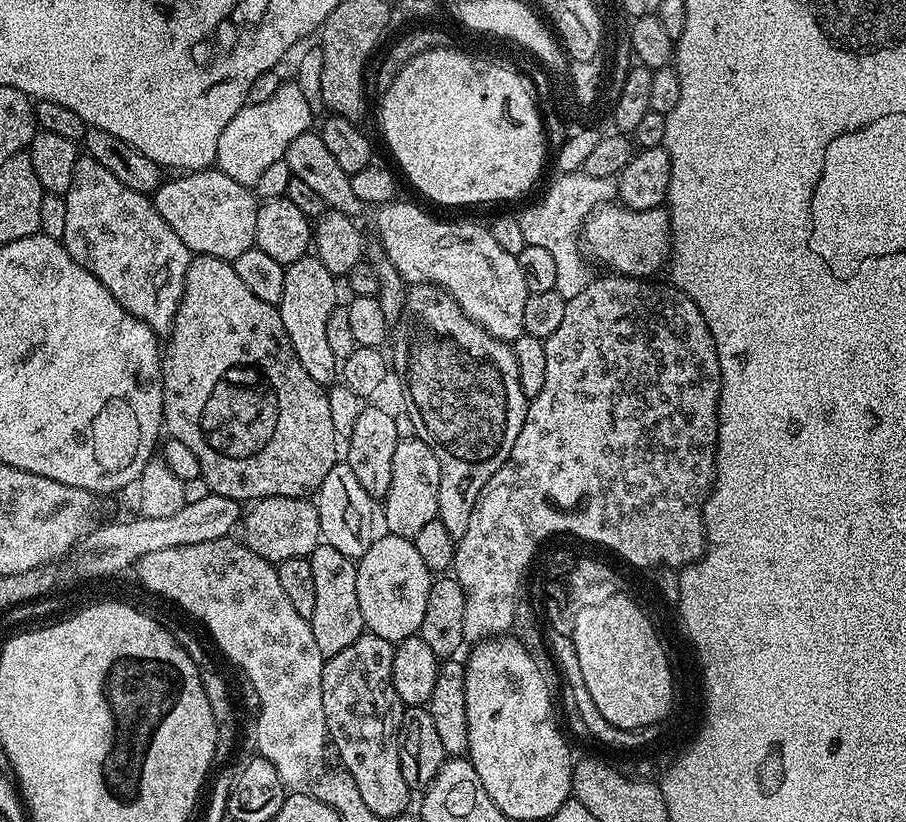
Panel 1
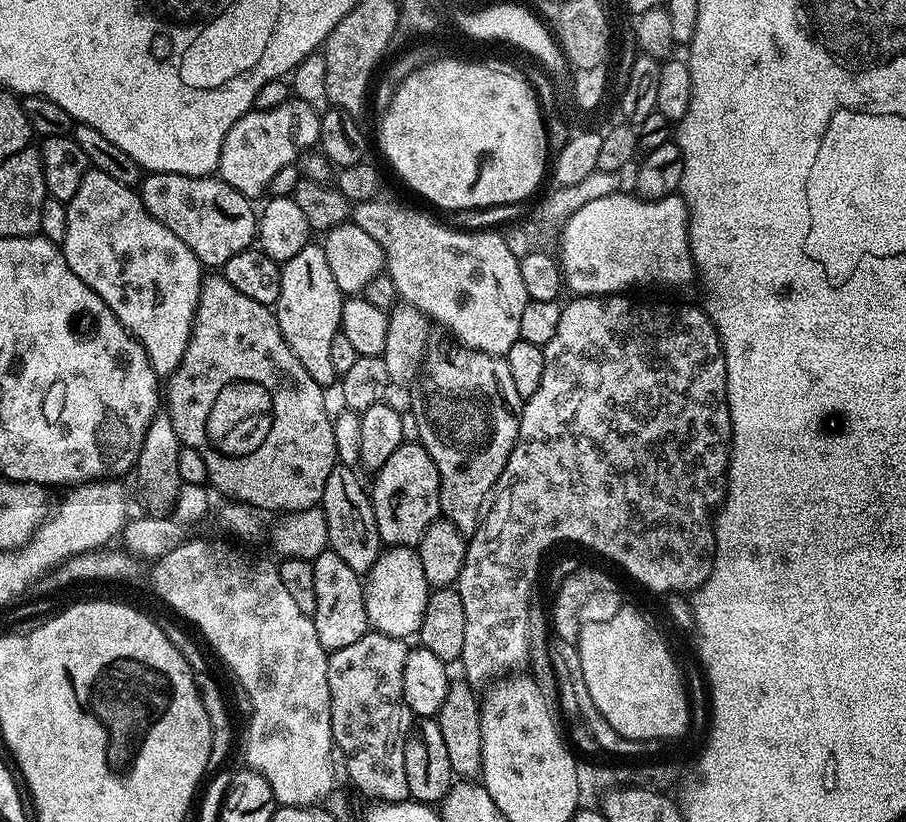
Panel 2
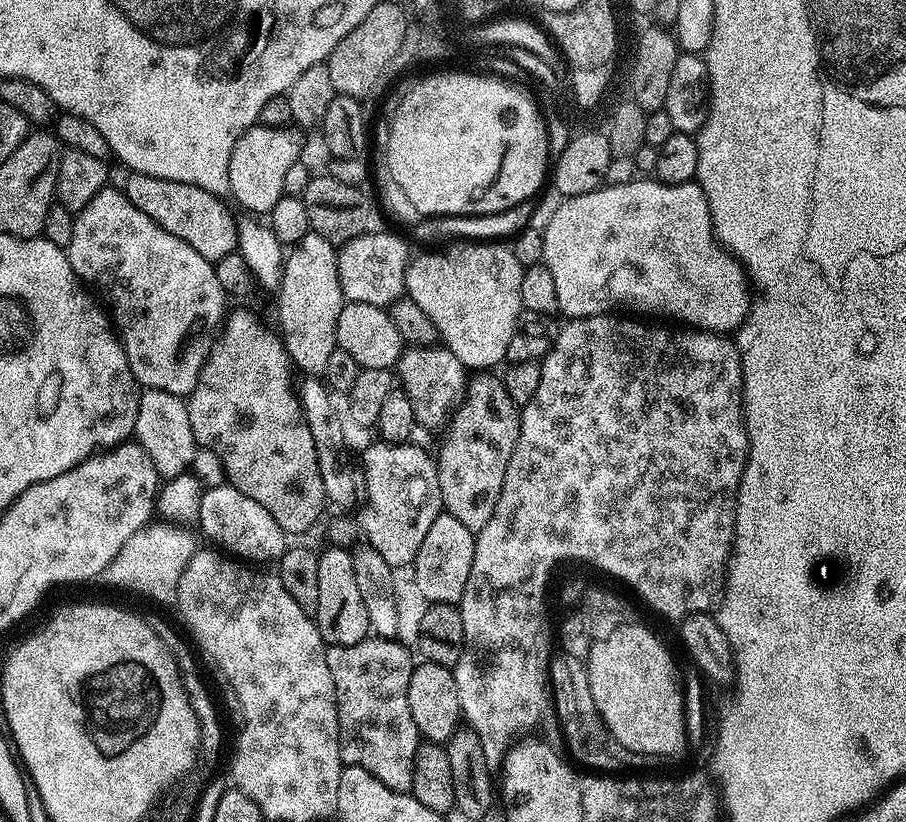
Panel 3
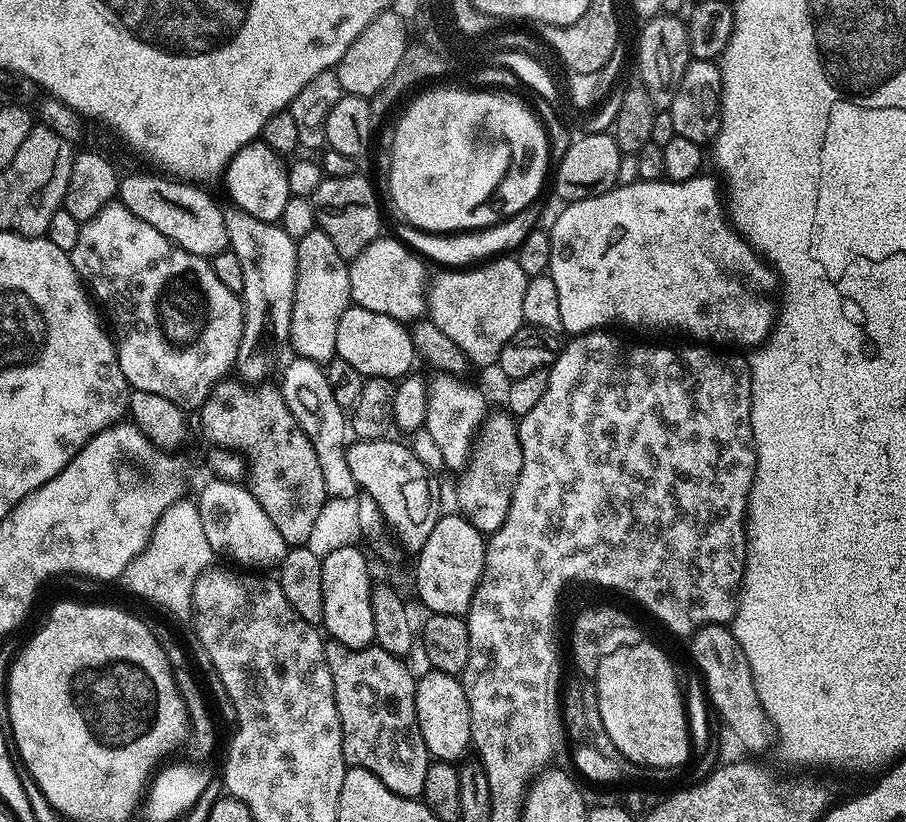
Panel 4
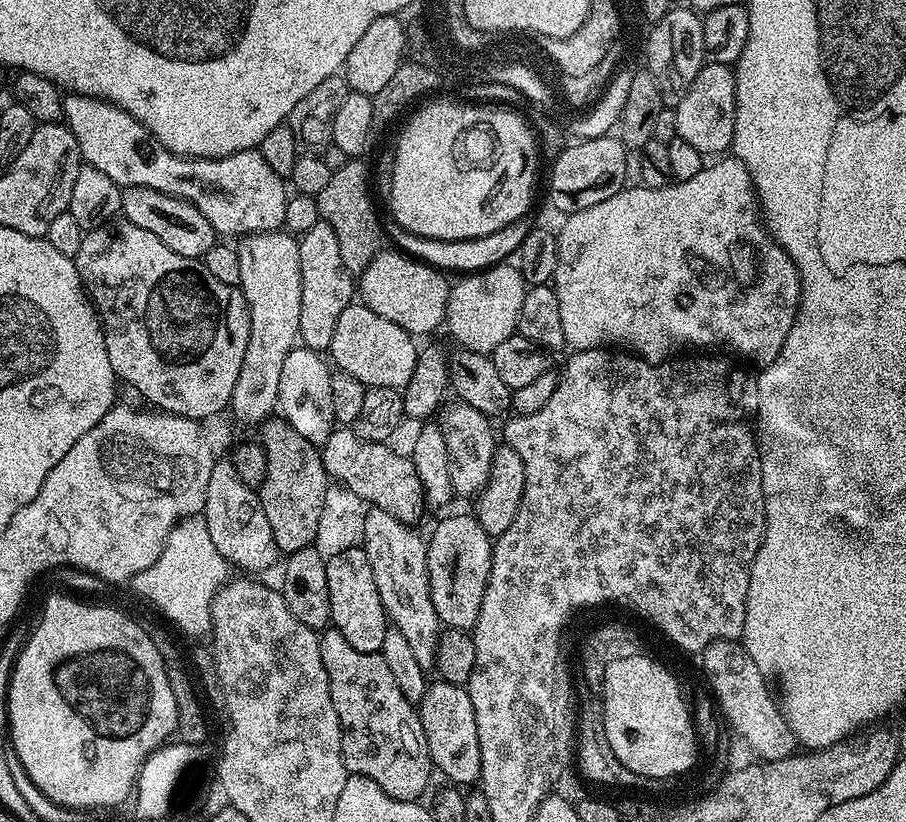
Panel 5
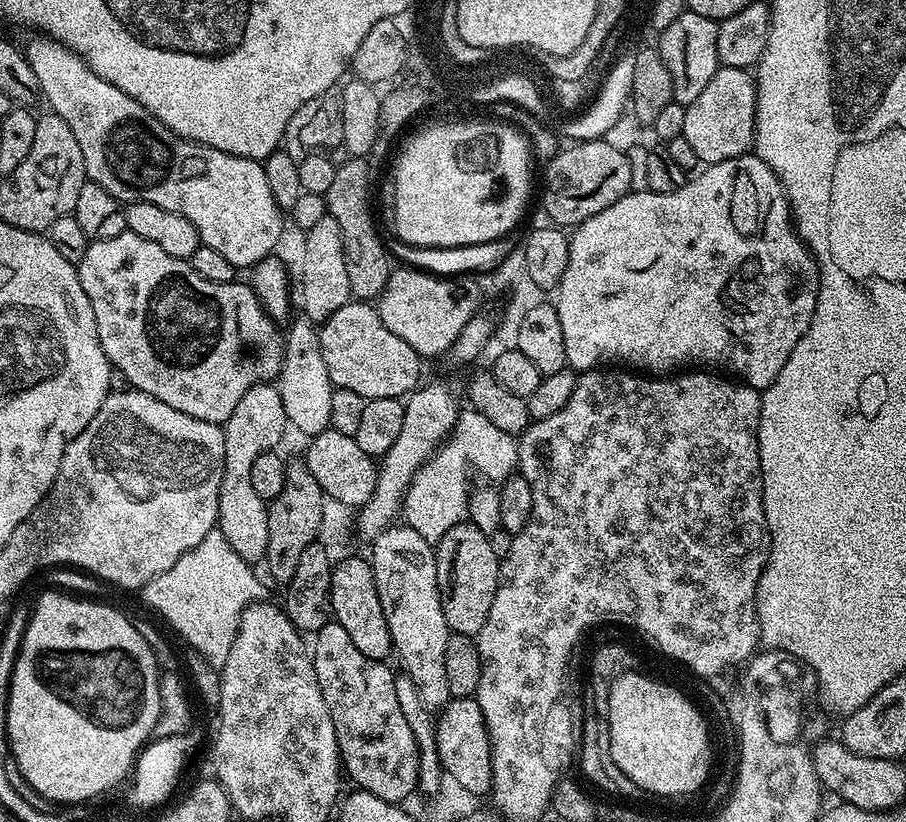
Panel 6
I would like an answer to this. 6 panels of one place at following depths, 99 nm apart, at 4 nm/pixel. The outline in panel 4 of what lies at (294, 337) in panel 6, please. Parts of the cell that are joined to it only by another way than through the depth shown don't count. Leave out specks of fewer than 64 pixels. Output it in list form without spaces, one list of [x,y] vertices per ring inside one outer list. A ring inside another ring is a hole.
[[[292,358],[284,368],[284,377],[278,381],[280,393],[284,396],[290,414],[294,414],[296,424],[310,438],[310,446],[314,446],[314,454],[318,454],[318,466],[322,466],[322,482],[326,482],[329,497],[334,499],[350,499],[356,496],[358,485],[354,474],[350,474],[350,462],[346,462],[346,439],[350,432],[346,423],[346,412],[334,402],[334,393],[330,390],[330,382],[326,382],[326,374],[321,365],[313,360]]]

